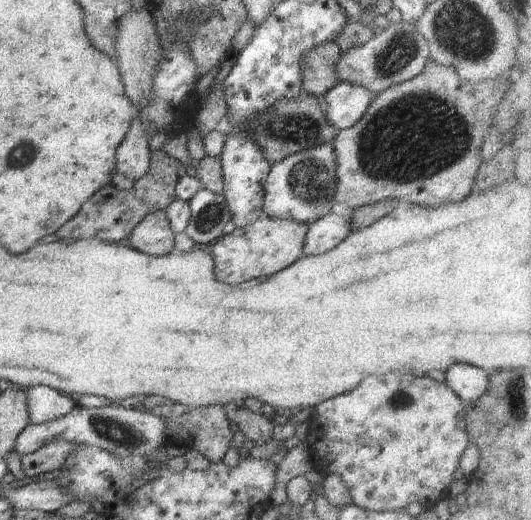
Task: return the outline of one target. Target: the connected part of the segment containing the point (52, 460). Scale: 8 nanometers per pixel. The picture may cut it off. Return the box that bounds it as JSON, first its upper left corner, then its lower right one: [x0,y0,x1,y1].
[21,437,75,476]

